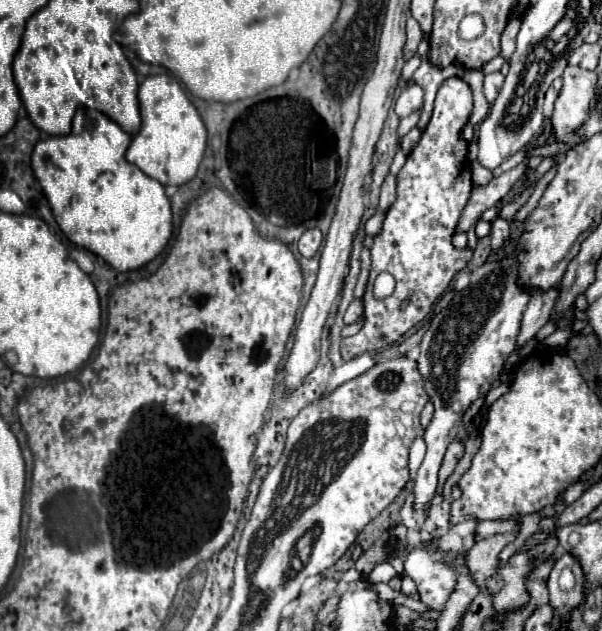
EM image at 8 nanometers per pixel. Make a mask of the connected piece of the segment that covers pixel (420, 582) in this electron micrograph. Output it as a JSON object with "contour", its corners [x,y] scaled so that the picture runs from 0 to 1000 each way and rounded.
{"contour":[[[728,854],[711,861],[711,867],[714,864],[718,864],[718,876],[711,876],[698,868],[688,868],[674,876],[668,913],[679,913],[689,921],[698,951],[711,964],[734,968],[757,926],[754,892],[751,892],[754,886],[751,886],[751,880],[744,873],[728,867]]]}

